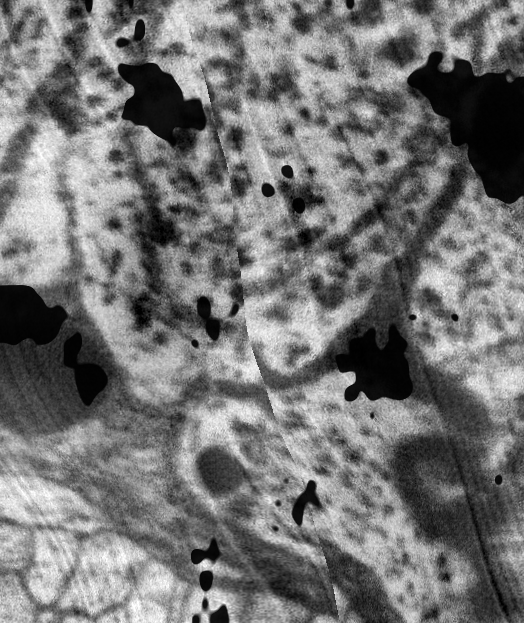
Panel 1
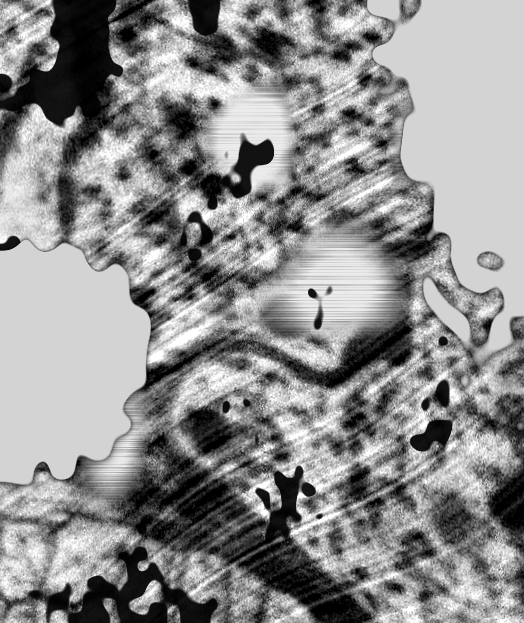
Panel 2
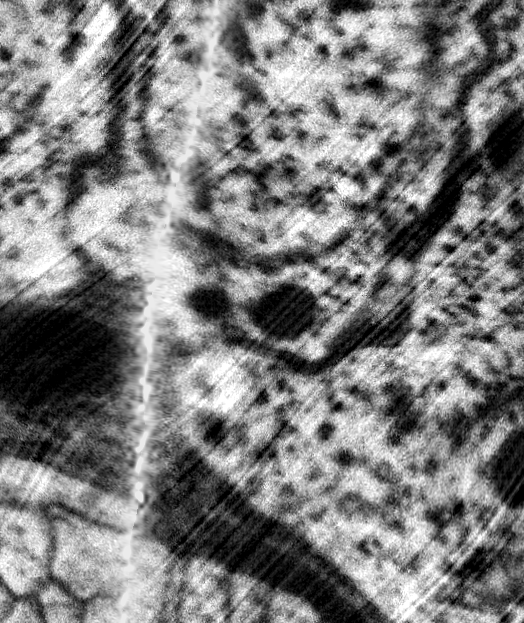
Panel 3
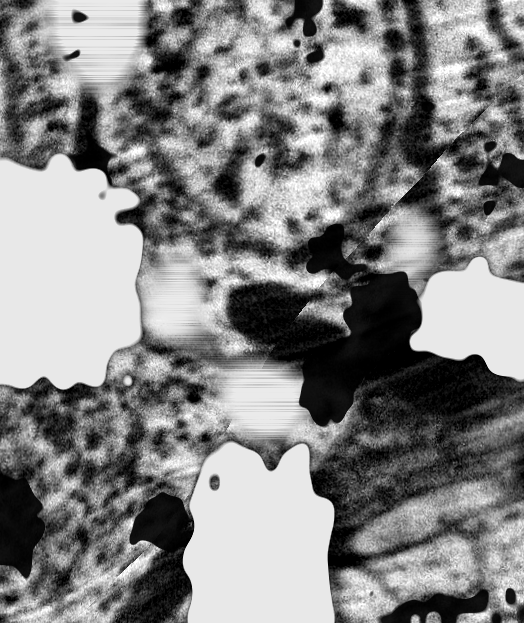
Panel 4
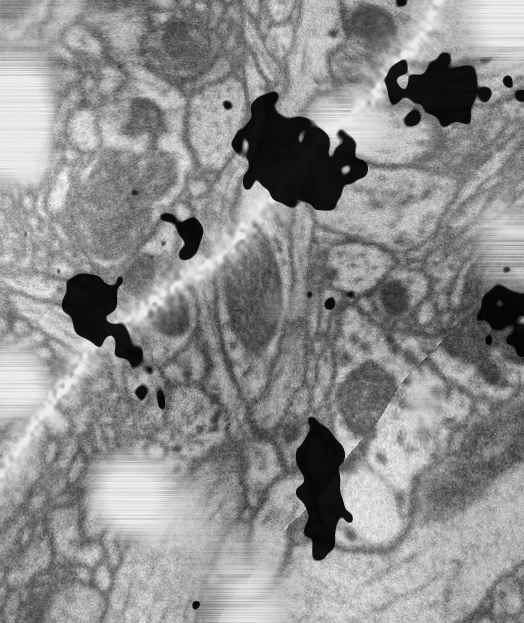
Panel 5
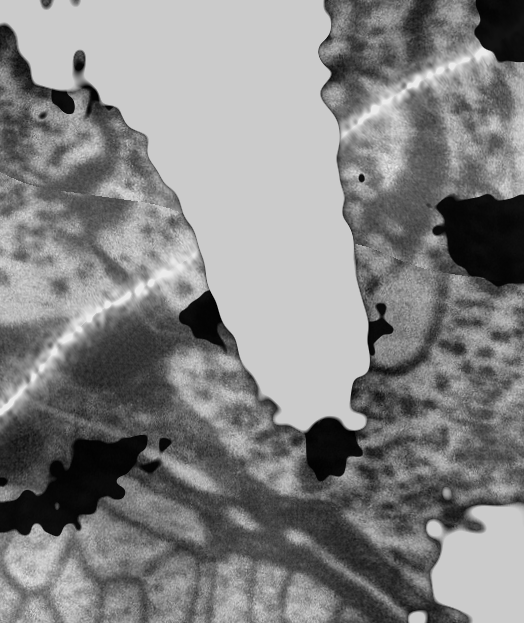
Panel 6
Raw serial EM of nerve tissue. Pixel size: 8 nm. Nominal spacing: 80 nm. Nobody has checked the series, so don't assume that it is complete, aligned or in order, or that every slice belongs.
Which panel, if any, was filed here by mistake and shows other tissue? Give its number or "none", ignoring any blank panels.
5

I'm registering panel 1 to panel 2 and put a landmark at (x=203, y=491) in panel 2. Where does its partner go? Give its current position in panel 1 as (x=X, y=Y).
(x=209, y=521)

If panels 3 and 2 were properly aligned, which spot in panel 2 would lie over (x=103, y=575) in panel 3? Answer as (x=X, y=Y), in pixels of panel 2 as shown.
(x=97, y=569)

